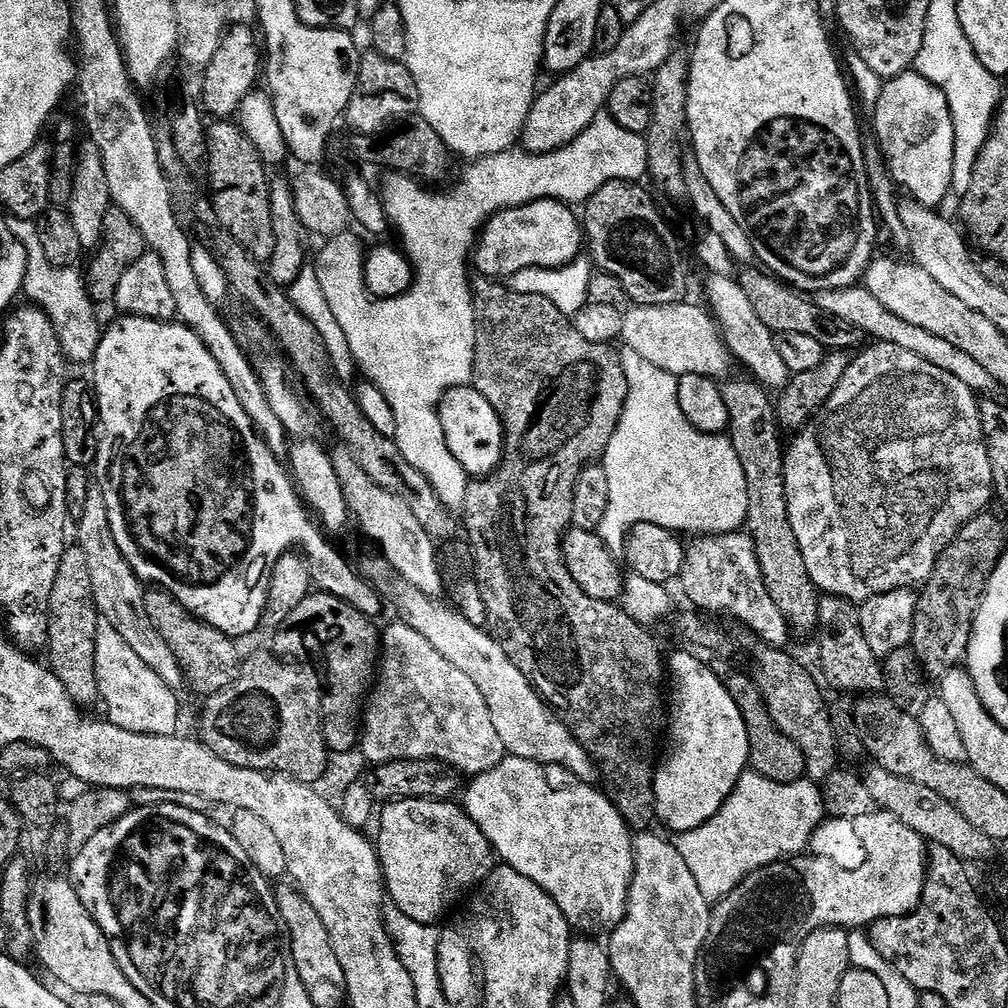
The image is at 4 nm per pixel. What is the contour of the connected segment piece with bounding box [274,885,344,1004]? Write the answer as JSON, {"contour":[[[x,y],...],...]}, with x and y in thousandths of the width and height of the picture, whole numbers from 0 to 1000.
{"contour":[[[288,879],[273,880],[274,898],[277,905],[281,907],[282,917],[286,921],[290,949],[293,954],[293,969],[297,975],[300,974],[306,984],[305,991],[313,996],[317,988],[331,986],[335,980],[338,981],[341,964],[333,952],[326,925],[318,915],[318,909],[295,880]]]}

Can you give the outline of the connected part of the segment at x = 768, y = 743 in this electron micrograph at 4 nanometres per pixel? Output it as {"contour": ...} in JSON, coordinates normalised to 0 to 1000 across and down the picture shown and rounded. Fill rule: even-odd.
{"contour":[[[707,652],[703,661],[730,696],[741,722],[745,763],[770,777],[786,777],[799,771],[797,747],[790,737],[772,725],[747,672],[732,665],[723,654]]]}

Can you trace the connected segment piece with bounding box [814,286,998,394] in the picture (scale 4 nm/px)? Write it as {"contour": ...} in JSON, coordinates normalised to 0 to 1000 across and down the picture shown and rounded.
{"contour":[[[842,284],[842,285],[836,286],[834,288],[825,287],[825,288],[821,288],[821,289],[813,289],[812,291],[809,291],[808,300],[811,302],[811,304],[813,304],[813,307],[819,308],[820,311],[827,312],[828,314],[833,315],[837,319],[843,319],[844,322],[848,323],[850,326],[852,326],[853,329],[856,329],[856,331],[858,331],[860,334],[863,334],[864,336],[867,336],[868,338],[871,338],[872,340],[883,341],[883,342],[887,342],[887,343],[895,343],[895,345],[897,347],[903,347],[903,349],[905,350],[905,352],[908,356],[911,356],[912,358],[917,357],[917,358],[929,363],[931,365],[931,366],[929,366],[930,368],[939,371],[942,375],[946,376],[951,382],[952,382],[952,380],[954,380],[958,384],[960,384],[964,387],[968,387],[970,389],[982,389],[982,390],[978,390],[978,391],[984,391],[984,388],[986,388],[986,387],[989,388],[990,382],[989,382],[989,379],[986,376],[985,372],[979,370],[979,368],[977,366],[975,366],[975,364],[973,362],[971,362],[971,360],[969,358],[967,358],[966,355],[963,355],[962,351],[958,351],[958,349],[956,347],[950,346],[950,343],[946,343],[946,341],[944,339],[940,339],[937,335],[931,335],[930,332],[924,331],[921,327],[916,327],[915,324],[913,324],[913,323],[906,323],[901,319],[896,319],[895,315],[891,315],[891,313],[889,312],[885,312],[883,310],[883,308],[881,308],[879,306],[879,304],[875,303],[875,300],[871,299],[871,296],[868,296],[868,294],[863,292],[861,287],[856,284]]]}

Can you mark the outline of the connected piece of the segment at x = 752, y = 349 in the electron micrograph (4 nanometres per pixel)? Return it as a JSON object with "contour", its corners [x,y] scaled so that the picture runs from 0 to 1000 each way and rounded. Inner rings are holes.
{"contour":[[[703,271],[698,282],[701,305],[713,324],[720,346],[746,369],[744,370],[756,383],[765,388],[777,387],[786,374],[784,364],[774,352],[770,333],[752,315],[744,297],[738,291],[731,277]]]}

